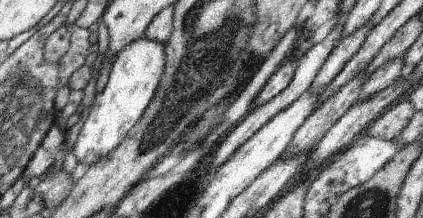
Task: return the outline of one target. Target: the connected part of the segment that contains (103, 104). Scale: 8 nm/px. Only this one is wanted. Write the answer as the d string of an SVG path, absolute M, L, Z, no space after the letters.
M145 37L132 40L120 54L116 54L108 82L95 96L90 114L84 120L74 144L73 154L79 164L90 167L96 160L108 156L108 152L112 152L124 140L124 136L128 136L128 132L138 124L140 116L152 102L152 96L164 74L165 64L165 44Z

